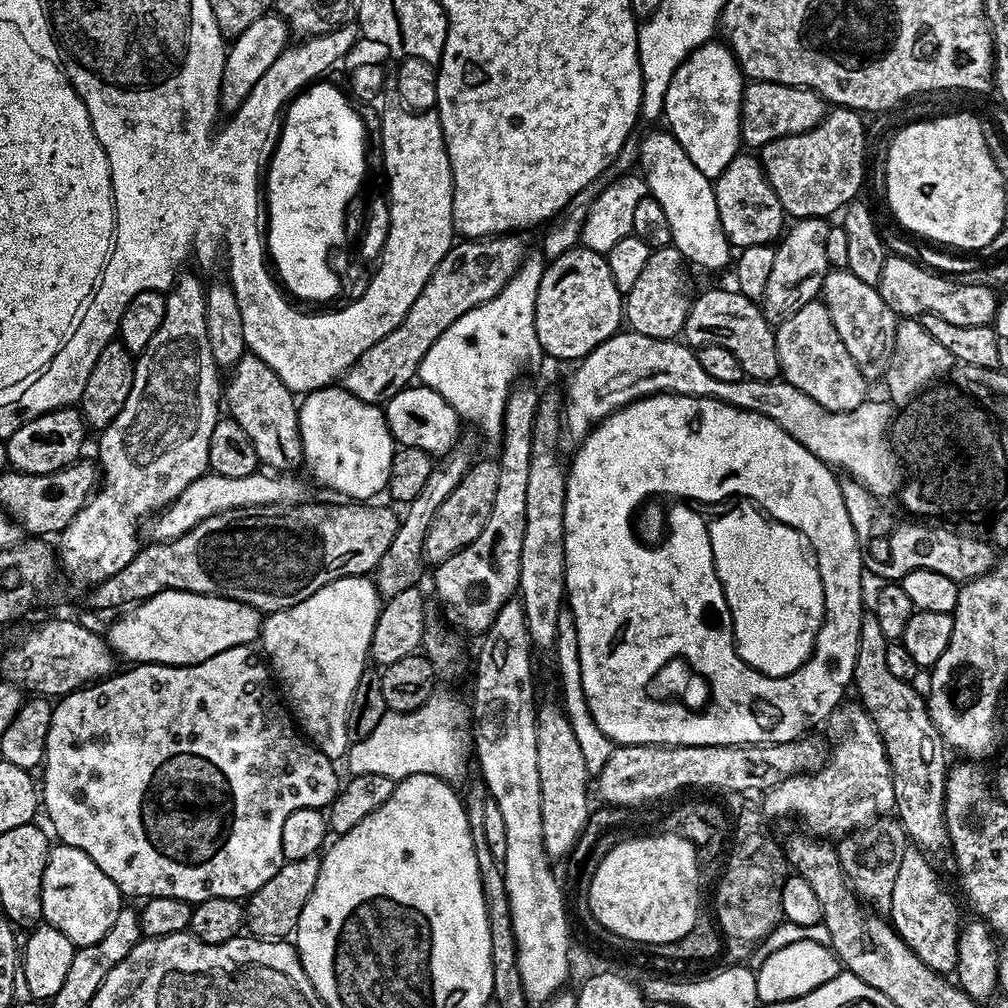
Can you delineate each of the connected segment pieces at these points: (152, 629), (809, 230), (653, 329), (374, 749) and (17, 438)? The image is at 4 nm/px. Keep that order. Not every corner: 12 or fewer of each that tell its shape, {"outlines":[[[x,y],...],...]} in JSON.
{"outlines":[[[159,592],[106,632],[124,662],[197,664],[251,645],[262,613]],[[825,217],[775,245],[764,317],[774,326],[821,295]],[[672,245],[653,249],[624,296],[631,331],[683,333],[694,299]],[[437,689],[386,712],[348,750],[349,773],[458,784],[470,714]],[[76,406],[27,420],[6,441],[8,463],[50,474],[81,459]]]}

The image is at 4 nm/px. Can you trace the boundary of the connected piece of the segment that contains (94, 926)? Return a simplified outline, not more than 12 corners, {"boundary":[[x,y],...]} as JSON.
{"boundary":[[57,843],[43,923],[77,946],[114,926],[122,893],[82,850]]}

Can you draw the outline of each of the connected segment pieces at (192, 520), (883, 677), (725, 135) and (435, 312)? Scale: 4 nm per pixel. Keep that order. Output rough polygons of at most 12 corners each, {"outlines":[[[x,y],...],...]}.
{"outlines":[[[257,470],[199,476],[151,517],[173,540],[235,508],[305,503],[304,484]],[[865,614],[852,684],[892,767],[909,841],[950,848],[950,767],[925,697],[888,668]],[[727,43],[674,70],[662,113],[713,182],[741,151],[746,83]],[[520,234],[464,238],[342,387],[383,405],[519,273]]]}

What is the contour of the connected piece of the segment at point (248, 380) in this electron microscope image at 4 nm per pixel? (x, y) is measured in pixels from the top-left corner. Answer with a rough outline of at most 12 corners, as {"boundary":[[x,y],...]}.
{"boundary":[[246,354],[222,396],[261,465],[300,468],[297,397]]}

